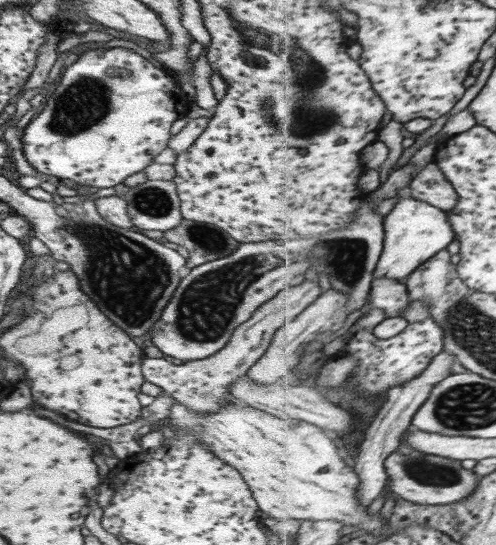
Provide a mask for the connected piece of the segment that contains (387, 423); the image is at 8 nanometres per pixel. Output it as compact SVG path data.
M443 350L433 358L433 361L419 377L411 379L407 383L393 386L385 393L386 403L372 424L368 426L355 465L357 475L361 477L361 491L358 491L358 495L363 505L371 505L381 495L381 491L385 489L387 479L389 479L385 469L385 460L398 450L405 433L412 430L413 418L418 414L418 409L421 409L429 399L433 388L453 374L451 367L456 361L456 355Z

